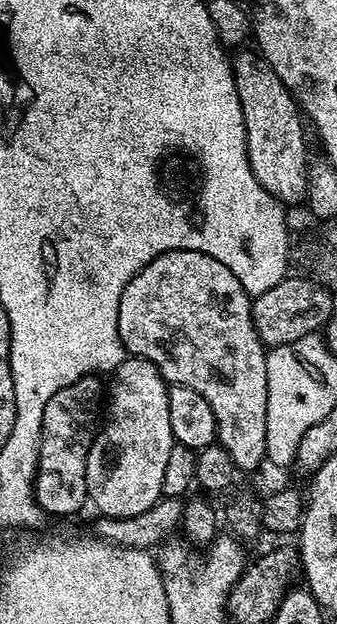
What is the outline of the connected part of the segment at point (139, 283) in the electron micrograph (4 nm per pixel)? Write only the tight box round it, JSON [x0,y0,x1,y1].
[117,250,268,473]

